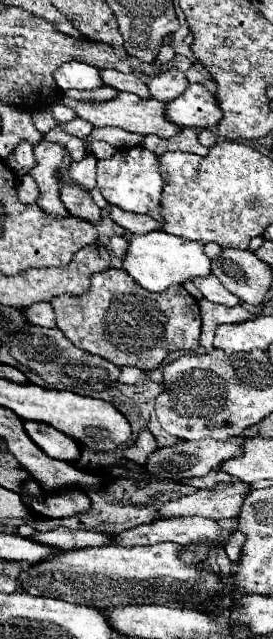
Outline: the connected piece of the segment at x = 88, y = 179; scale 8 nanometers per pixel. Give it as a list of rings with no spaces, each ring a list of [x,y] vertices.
[[[88,155],[80,161],[72,161],[70,167],[62,173],[60,183],[74,183],[76,187],[82,187],[84,191],[90,191],[96,187],[96,157]]]

